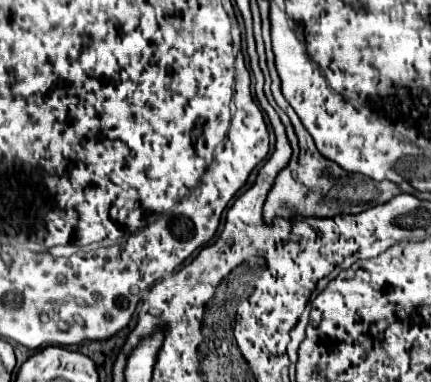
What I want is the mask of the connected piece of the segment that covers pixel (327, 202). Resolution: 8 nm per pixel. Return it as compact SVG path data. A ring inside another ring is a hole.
M296 111L288 113L296 135L300 139L300 169L296 173L296 177L288 177L288 179L278 179L272 187L272 191L268 193L268 201L264 205L266 209L266 221L272 221L274 217L286 217L292 219L294 215L316 215L316 217L334 217L340 213L360 213L364 209L370 209L374 205L386 203L392 197L396 197L398 193L402 193L402 189L392 183L392 181L374 181L370 177L362 177L356 173L350 173L346 169L342 169L338 163L322 157L310 137L310 133L306 131L306 127L302 125L302 121L298 119Z

